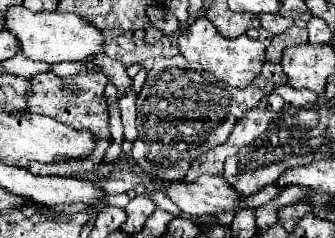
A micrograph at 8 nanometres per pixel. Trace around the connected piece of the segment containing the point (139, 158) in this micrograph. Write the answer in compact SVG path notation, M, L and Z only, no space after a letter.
M298 26L276 34L272 38L272 44L266 48L262 72L244 90L230 88L230 84L222 84L222 80L218 80L214 74L204 72L200 64L188 62L180 54L172 58L156 58L136 100L138 138L132 148L132 158L136 160L136 164L158 180L182 180L190 164L198 156L226 142L232 132L232 126L244 116L246 110L256 108L258 102L270 94L270 88L288 84L286 74L280 66L280 52L290 44L294 46L306 40L308 32Z

